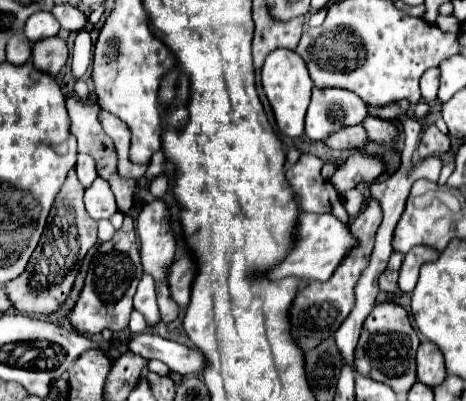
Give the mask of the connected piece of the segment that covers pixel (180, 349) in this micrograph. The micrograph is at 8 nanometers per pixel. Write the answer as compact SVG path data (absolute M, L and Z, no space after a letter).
M139 333L135 337L121 335L119 343L125 343L131 351L143 355L145 359L159 359L163 361L171 371L181 375L191 375L203 371L203 355L197 349L191 349L187 345L167 341L153 333Z

